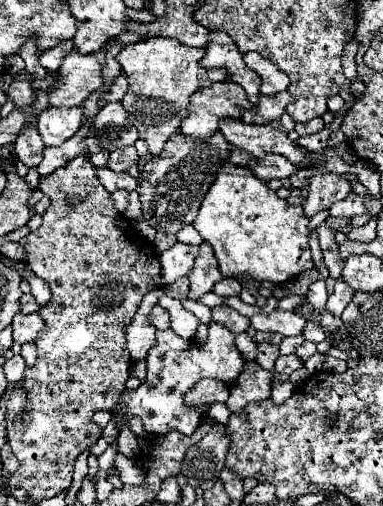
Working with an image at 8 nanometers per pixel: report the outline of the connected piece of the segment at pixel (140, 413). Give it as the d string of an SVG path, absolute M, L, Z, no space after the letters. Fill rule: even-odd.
M209 324L209 340L205 348L199 348L195 340L183 340L179 338L171 328L157 332L157 346L149 350L147 356L147 378L141 382L137 390L121 392L121 400L115 406L117 410L123 410L123 418L131 420L133 416L141 418L145 424L145 430L149 434L167 434L169 430L177 430L185 436L191 436L197 426L203 422L205 412L209 406L203 406L199 410L191 410L183 404L183 396L189 388L195 386L201 378L215 378L225 384L233 384L239 374L243 372L243 356L235 346L235 334L227 330L223 324Z

